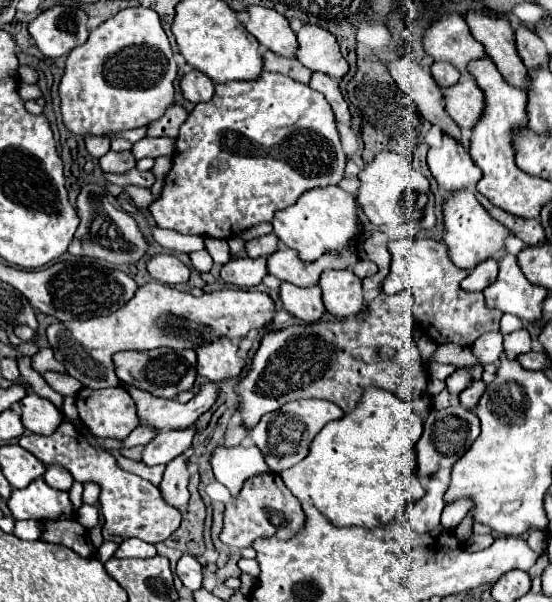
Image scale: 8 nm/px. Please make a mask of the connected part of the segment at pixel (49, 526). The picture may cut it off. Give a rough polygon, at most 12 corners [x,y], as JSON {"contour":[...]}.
{"contour":[[41,519],[41,539],[95,555],[77,519]]}

